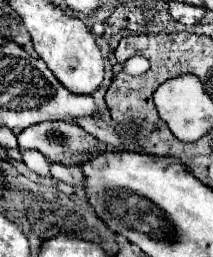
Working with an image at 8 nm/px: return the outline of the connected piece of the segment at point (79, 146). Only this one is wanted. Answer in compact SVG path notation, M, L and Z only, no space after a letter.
M48 122L26 128L18 136L18 146L34 148L52 162L60 162L64 166L80 166L84 160L100 152L100 142L92 134L84 132L76 124L64 122Z

